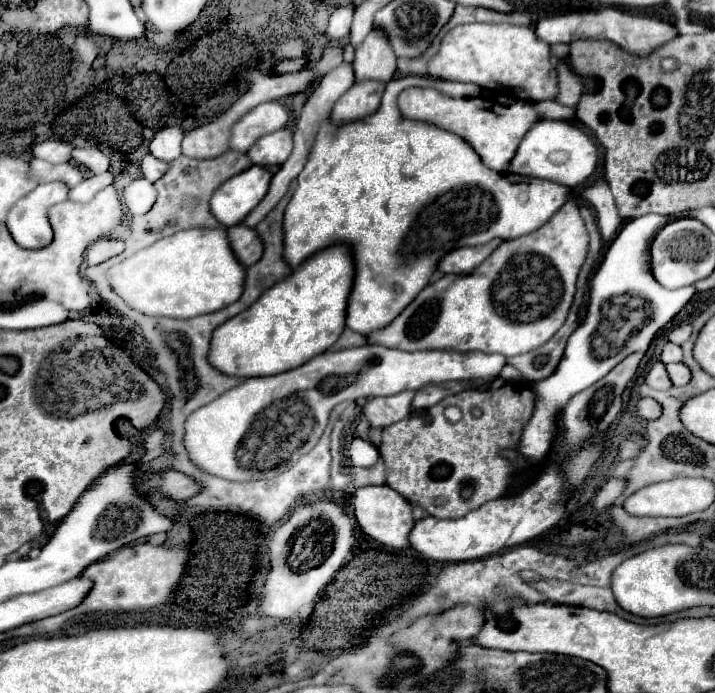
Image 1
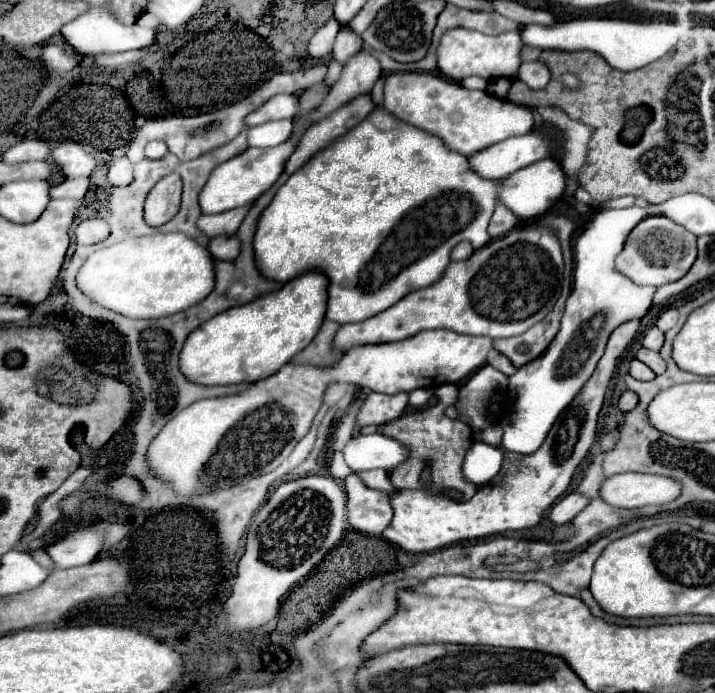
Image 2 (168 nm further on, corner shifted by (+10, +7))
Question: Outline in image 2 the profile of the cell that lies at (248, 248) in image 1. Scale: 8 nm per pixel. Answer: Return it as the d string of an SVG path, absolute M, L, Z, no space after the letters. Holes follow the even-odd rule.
M220 235L210 239L208 251L214 259L222 259L222 261L230 261L236 259L240 253L240 241L236 239L236 235Z

